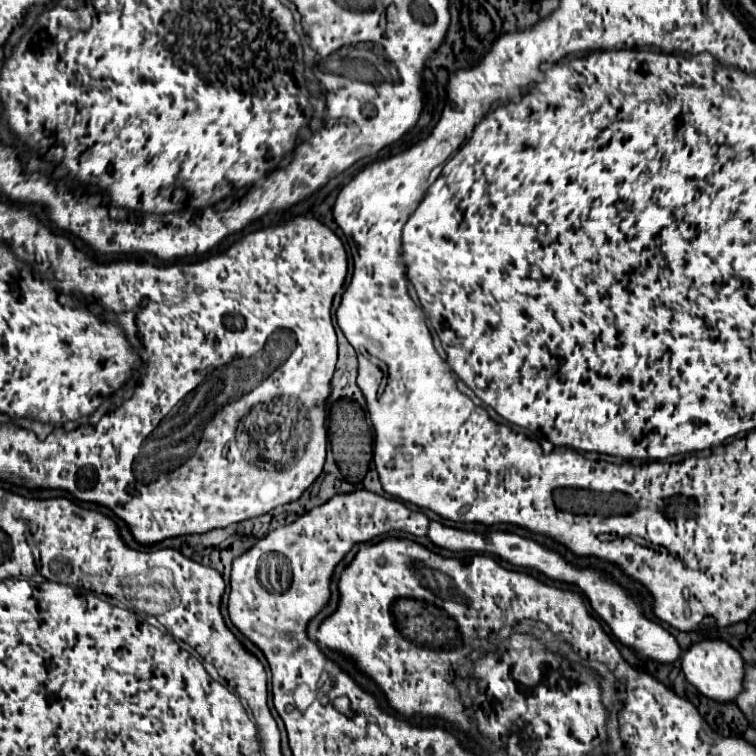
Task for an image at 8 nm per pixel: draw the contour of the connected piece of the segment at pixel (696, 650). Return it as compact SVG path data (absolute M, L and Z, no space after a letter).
M712 639L712 641L700 641L686 649L682 655L682 671L686 679L706 697L712 697L716 701L732 701L736 699L736 691L740 691L740 667L744 665L742 655L728 645L726 641Z

